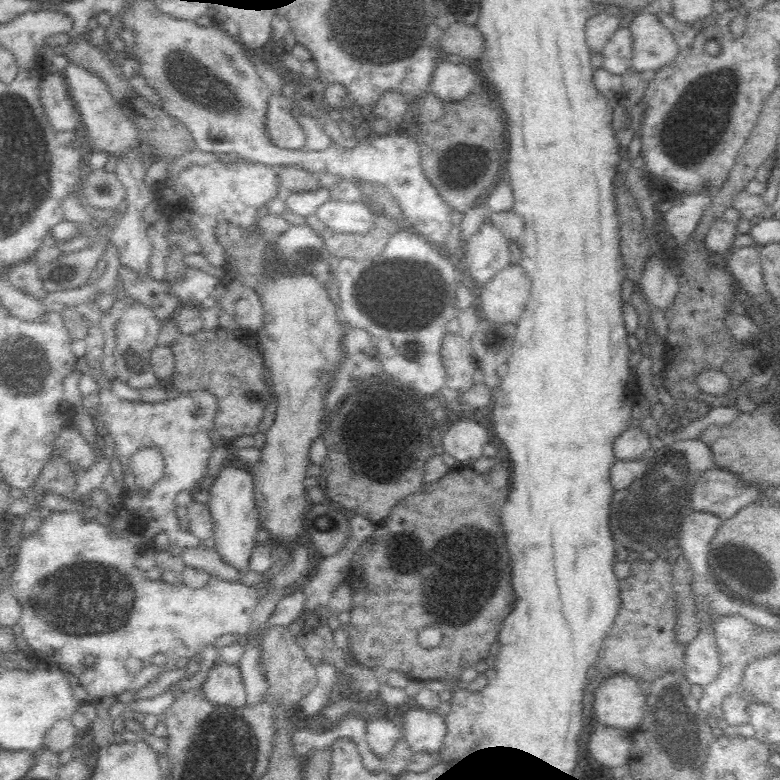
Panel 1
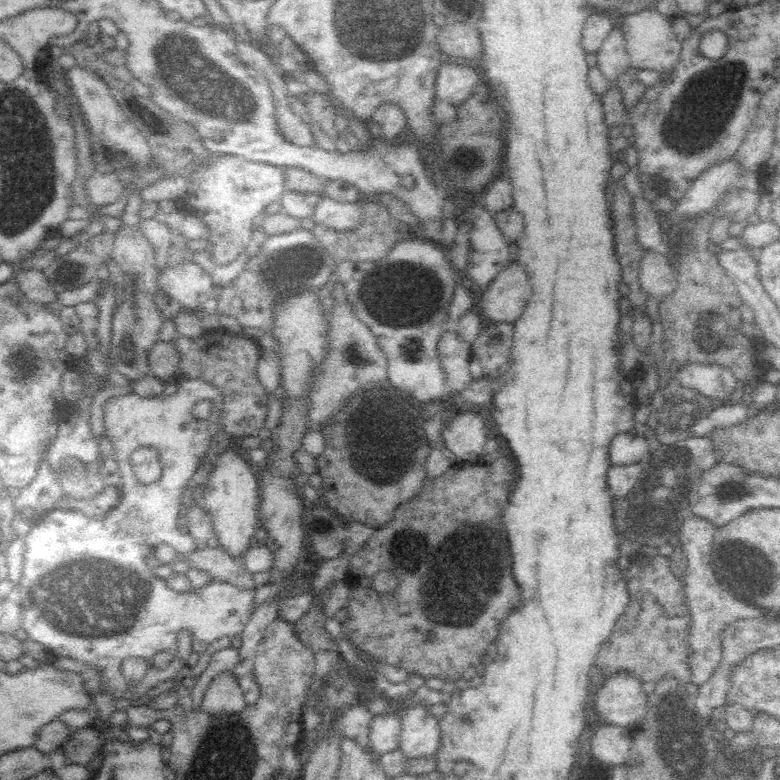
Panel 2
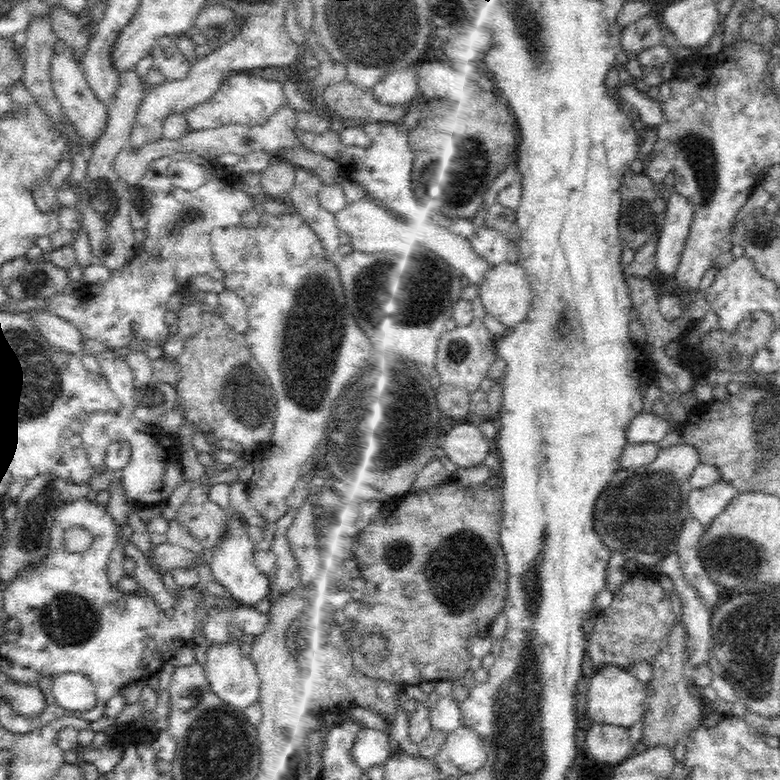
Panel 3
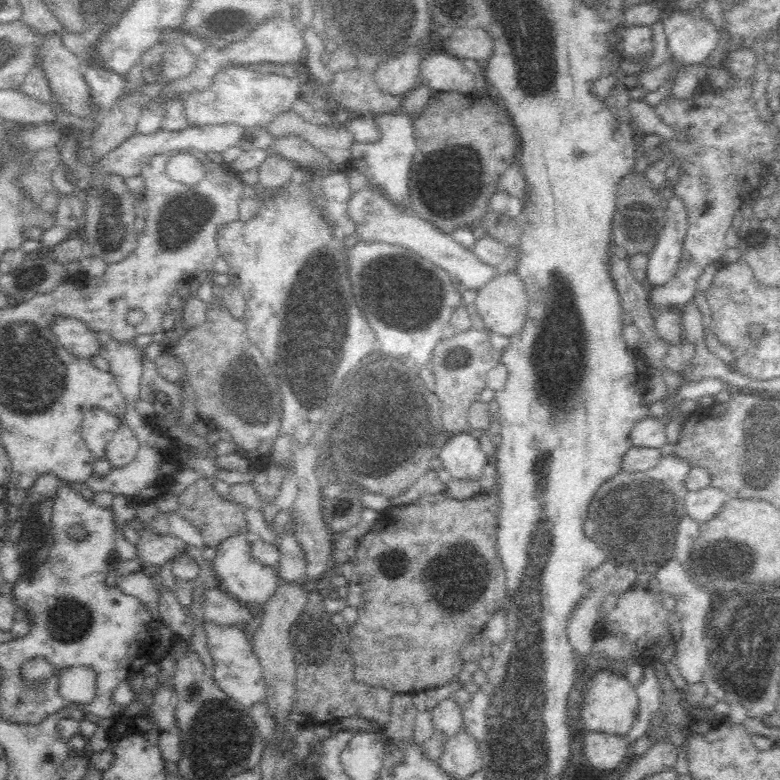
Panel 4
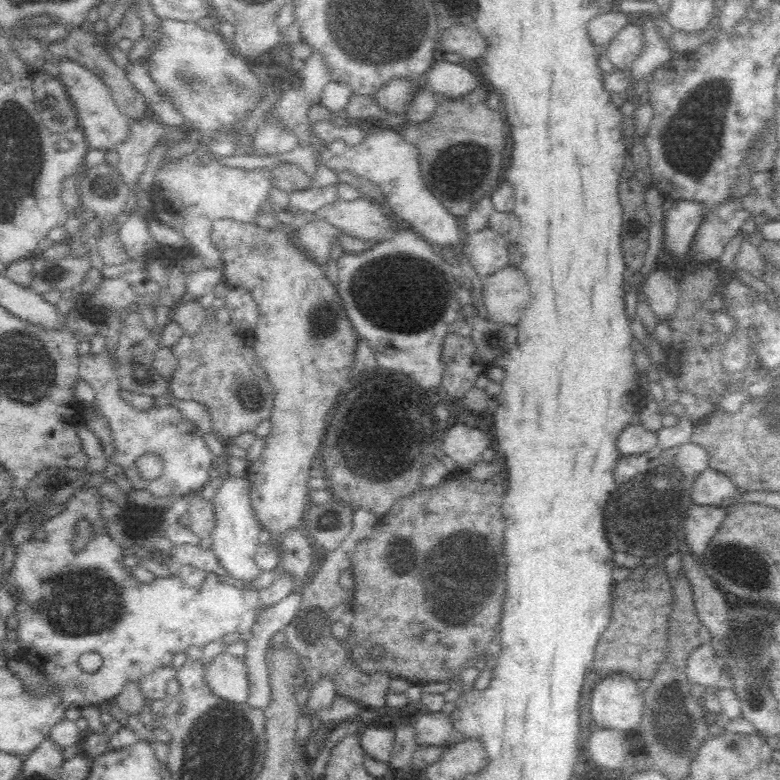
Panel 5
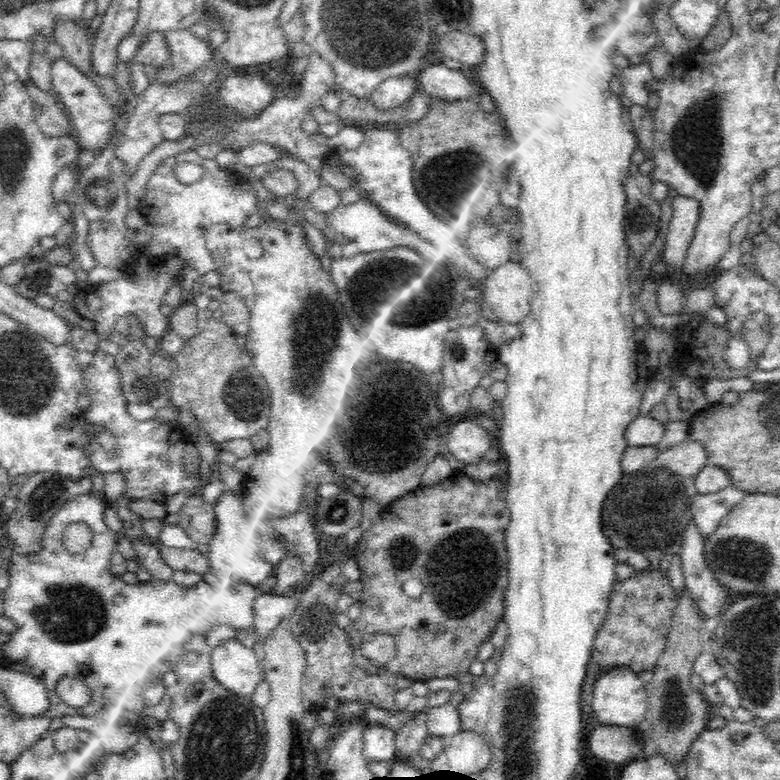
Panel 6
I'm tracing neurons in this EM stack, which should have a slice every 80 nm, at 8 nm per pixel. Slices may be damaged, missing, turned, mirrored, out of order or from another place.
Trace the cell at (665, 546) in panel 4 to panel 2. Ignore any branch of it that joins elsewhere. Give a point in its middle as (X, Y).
(659, 505)

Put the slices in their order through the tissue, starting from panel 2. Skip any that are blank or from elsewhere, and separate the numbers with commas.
2, 1, 5, 6, 3, 4

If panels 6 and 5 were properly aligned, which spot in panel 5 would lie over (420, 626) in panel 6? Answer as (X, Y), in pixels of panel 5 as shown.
(416, 632)

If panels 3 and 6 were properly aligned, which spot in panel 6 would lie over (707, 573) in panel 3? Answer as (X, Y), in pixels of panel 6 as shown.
(709, 574)

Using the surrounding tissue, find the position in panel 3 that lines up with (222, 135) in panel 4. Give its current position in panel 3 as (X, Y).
(220, 142)

